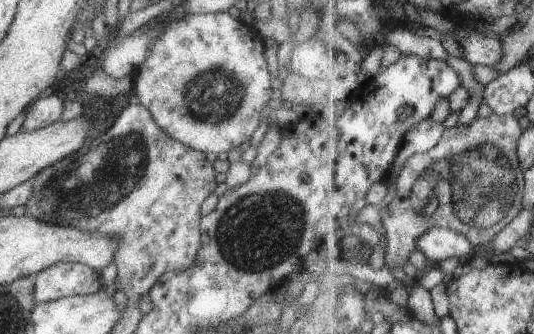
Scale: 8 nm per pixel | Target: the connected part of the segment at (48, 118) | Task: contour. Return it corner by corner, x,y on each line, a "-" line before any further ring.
54,94
35,99
24,110
25,118
21,124
22,130
36,130
56,122
60,119
63,104
64,102

